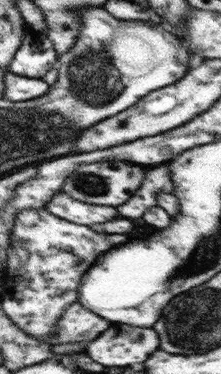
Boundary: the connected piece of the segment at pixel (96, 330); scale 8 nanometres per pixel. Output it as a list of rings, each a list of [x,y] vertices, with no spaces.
[[[70,304],[70,306],[67,306],[59,320],[58,334],[55,334],[55,336],[58,336],[56,342],[48,341],[46,345],[94,340],[96,336],[100,336],[110,326],[108,320],[88,312],[82,304]]]

